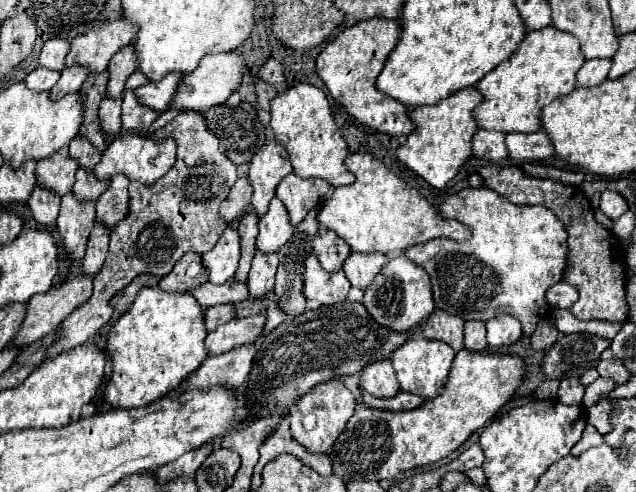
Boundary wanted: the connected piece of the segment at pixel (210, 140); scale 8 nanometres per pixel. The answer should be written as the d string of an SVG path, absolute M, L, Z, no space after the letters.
M194 111L180 113L166 127L152 135L156 141L168 137L178 143L176 165L152 185L140 182L132 185L128 215L110 233L108 257L102 271L94 279L94 293L86 305L62 321L58 327L60 339L48 347L48 359L86 341L92 341L98 329L114 317L114 307L108 305L110 299L120 293L136 275L168 275L184 253L194 251L204 255L210 251L216 239L228 227L218 209L238 179L236 165L226 157L226 153L220 149L220 141L206 129L206 123Z

